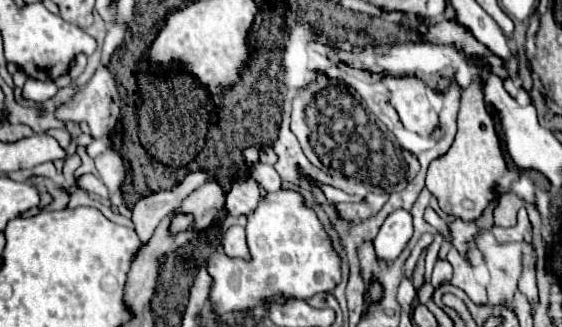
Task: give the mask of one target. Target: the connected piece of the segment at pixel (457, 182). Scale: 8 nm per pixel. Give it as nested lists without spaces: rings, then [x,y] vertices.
[[[473,75],[471,85],[463,89],[457,117],[457,135],[453,139],[453,145],[445,155],[429,163],[425,177],[425,187],[437,197],[439,207],[449,215],[461,217],[463,221],[473,221],[483,213],[487,203],[495,199],[493,195],[495,181],[507,171],[493,115],[483,101],[483,87],[485,87],[483,77]]]

